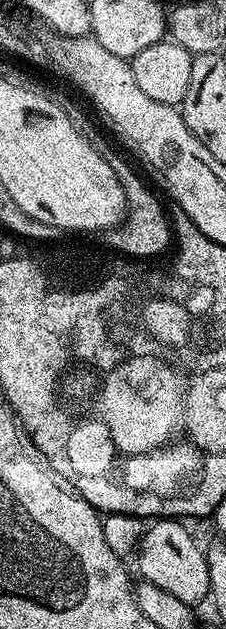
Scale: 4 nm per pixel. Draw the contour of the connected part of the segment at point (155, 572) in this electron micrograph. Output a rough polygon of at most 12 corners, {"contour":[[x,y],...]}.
{"contour":[[184,522],[148,524],[140,578],[179,601],[210,598],[203,547]]}

